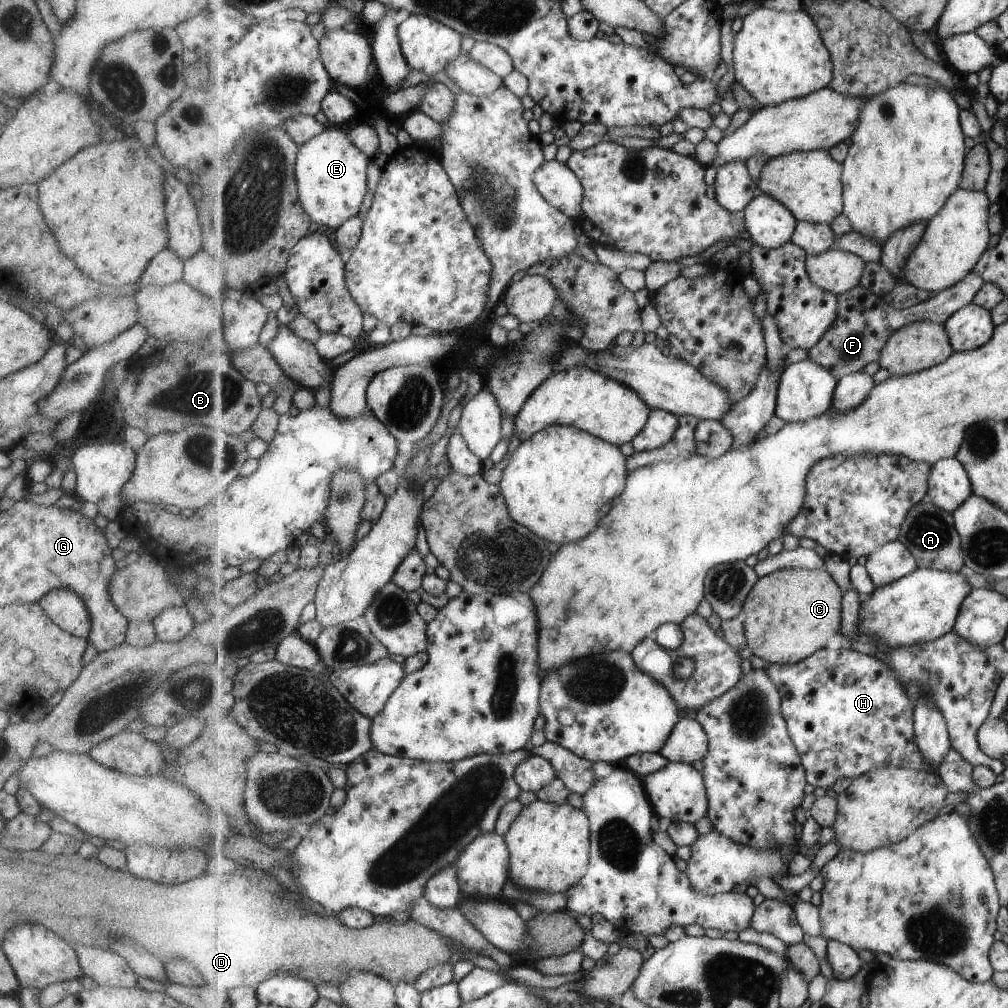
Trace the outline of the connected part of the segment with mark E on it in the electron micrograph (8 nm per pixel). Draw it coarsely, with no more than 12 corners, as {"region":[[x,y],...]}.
{"region":[[327,125],[300,145],[301,202],[334,233],[359,214],[373,162]]}

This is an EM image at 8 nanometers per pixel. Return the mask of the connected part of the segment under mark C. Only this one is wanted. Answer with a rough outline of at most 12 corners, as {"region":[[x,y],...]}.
{"region":[[821,569],[761,577],[747,646],[795,664],[842,627],[844,592]]}

